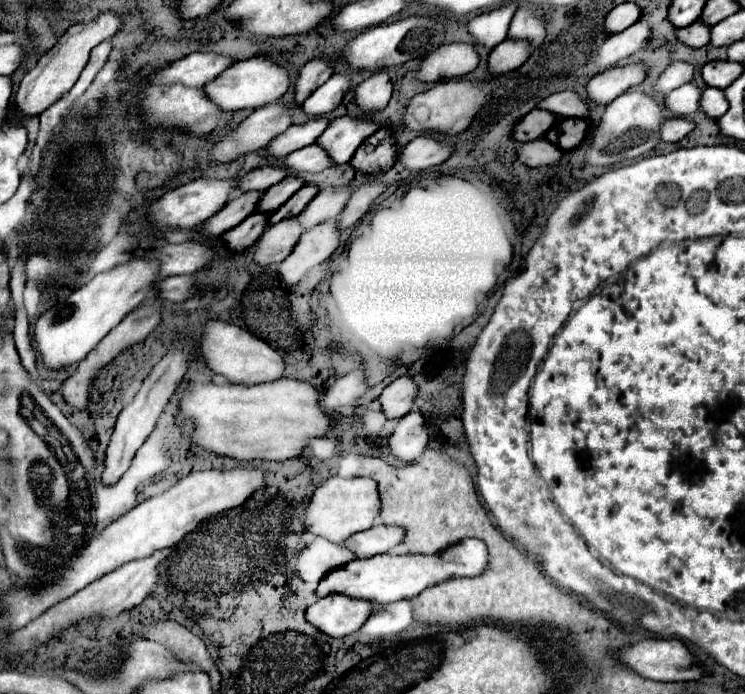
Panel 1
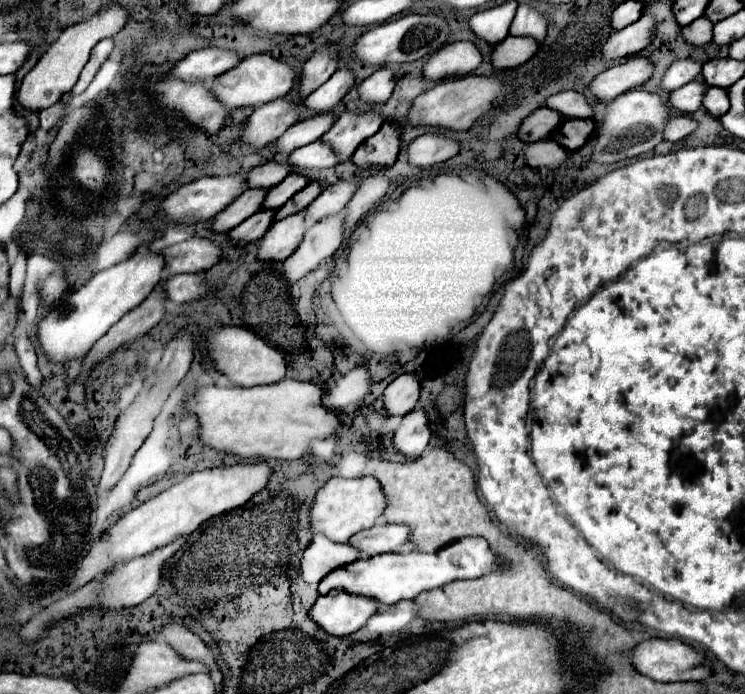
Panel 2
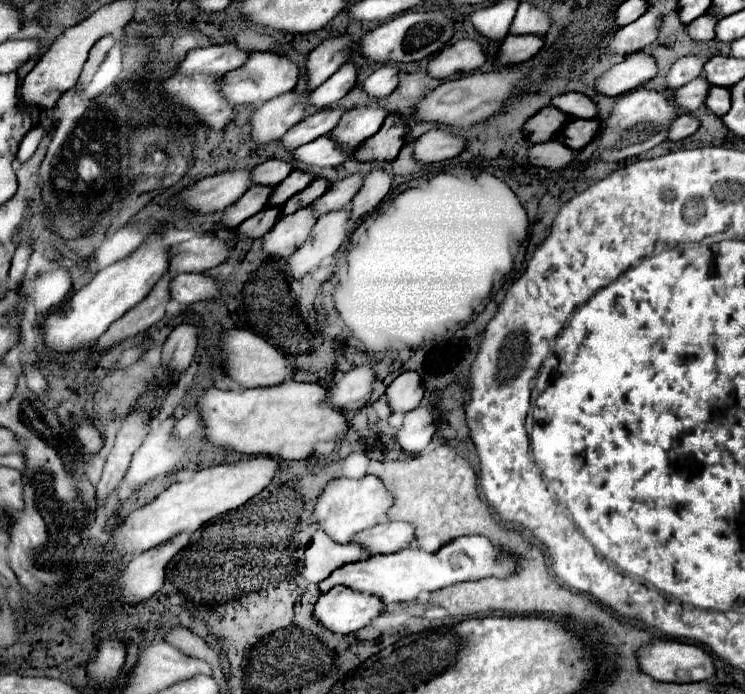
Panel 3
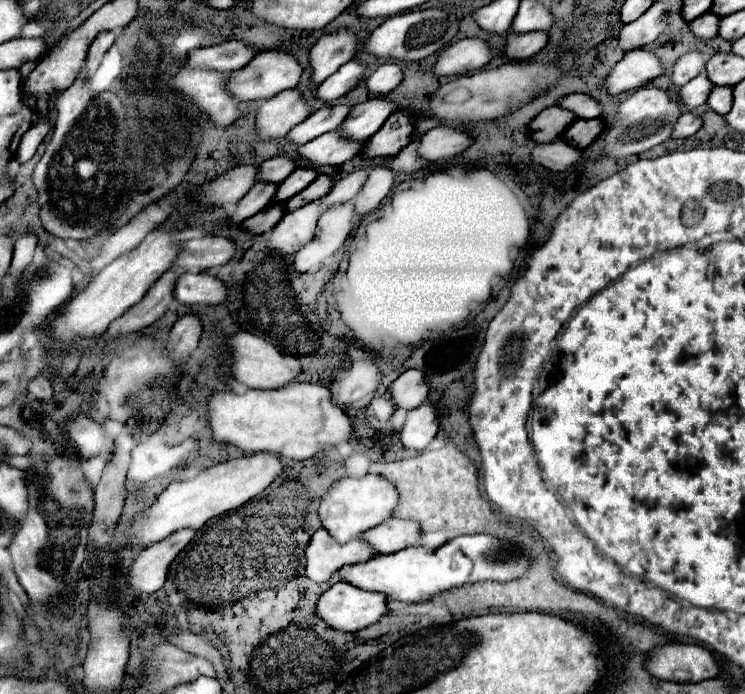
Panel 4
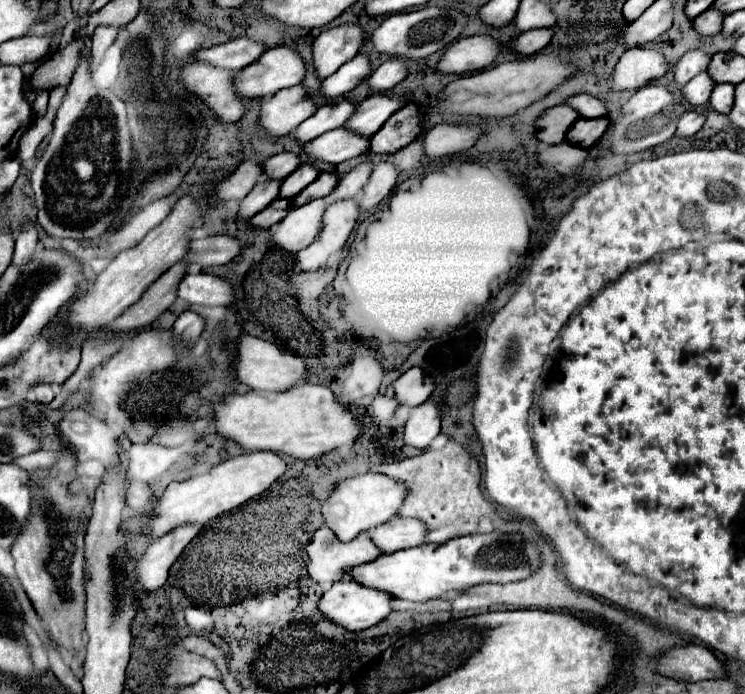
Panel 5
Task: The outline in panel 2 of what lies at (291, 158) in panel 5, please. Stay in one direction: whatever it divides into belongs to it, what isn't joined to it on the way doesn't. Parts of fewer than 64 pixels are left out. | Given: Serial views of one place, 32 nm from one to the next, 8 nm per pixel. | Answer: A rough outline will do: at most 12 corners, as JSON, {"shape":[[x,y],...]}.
{"shape":[[266,162],[246,174],[248,188],[272,188],[290,164]]}

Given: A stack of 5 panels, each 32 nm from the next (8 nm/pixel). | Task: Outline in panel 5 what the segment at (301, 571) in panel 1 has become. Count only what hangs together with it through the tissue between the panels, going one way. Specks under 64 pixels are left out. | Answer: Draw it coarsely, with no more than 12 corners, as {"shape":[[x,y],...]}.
{"shape":[[328,526],[306,550],[308,574],[320,584],[348,580],[352,568],[382,552],[360,532],[336,540]]}

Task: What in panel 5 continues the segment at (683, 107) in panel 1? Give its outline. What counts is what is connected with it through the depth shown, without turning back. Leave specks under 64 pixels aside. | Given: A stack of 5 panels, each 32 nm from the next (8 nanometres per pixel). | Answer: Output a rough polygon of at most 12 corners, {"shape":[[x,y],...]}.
{"shape":[[704,74],[694,76],[682,94],[692,106],[706,104],[716,84]]}

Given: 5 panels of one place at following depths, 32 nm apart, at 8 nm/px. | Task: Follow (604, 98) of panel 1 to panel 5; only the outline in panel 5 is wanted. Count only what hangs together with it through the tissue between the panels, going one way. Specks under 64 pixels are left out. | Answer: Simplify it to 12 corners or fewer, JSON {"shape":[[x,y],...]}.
{"shape":[[628,48],[614,70],[616,90],[646,86],[668,72],[654,48]]}

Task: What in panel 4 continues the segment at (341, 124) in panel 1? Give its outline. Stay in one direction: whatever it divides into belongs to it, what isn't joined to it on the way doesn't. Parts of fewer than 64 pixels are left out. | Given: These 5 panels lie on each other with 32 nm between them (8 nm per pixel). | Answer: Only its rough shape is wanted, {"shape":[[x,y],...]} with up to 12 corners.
{"shape":[[382,96],[356,104],[338,128],[368,140],[398,106]]}

